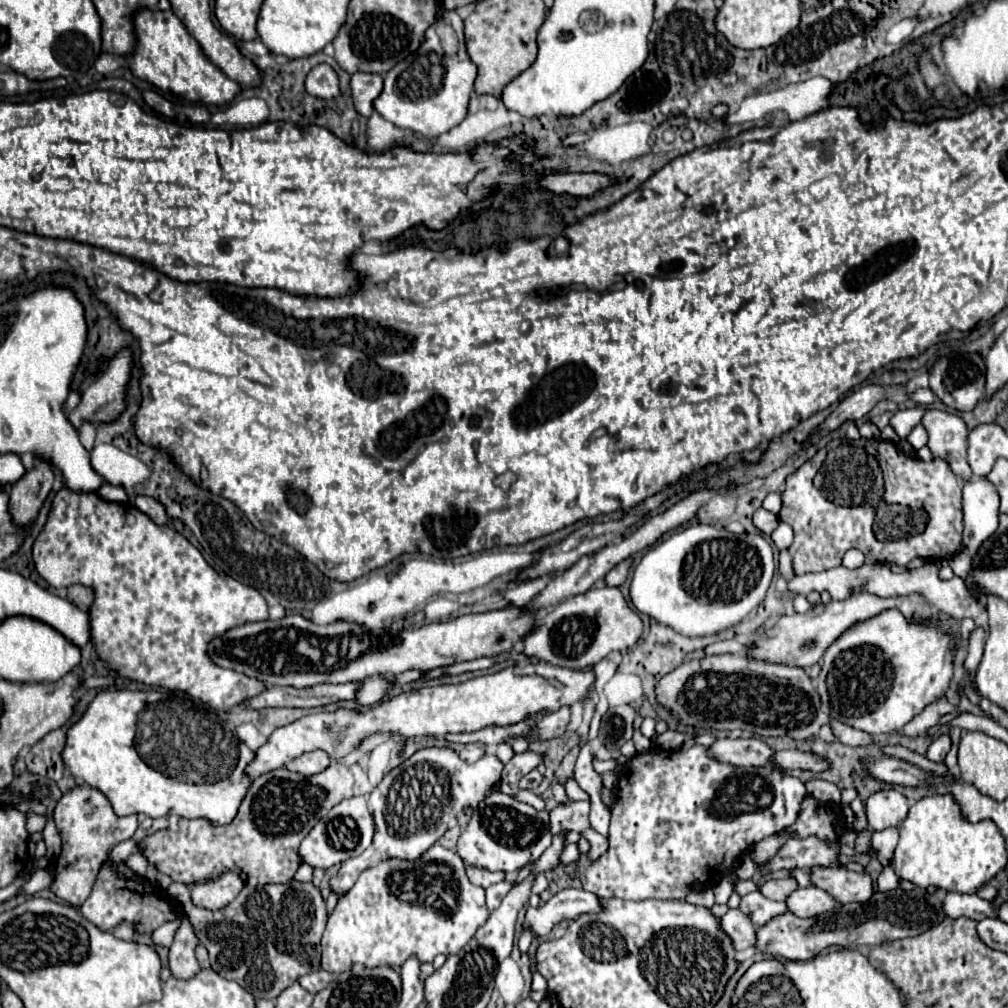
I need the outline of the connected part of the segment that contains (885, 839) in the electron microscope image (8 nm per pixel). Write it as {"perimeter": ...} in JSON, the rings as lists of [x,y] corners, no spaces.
{"perimeter":[[[896,827],[872,833],[872,847],[874,847],[876,857],[882,863],[882,867],[890,865],[892,849],[896,849],[896,841],[898,841],[898,829]]]}

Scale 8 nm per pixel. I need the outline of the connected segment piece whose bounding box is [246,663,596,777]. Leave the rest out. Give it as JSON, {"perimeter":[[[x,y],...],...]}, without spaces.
{"perimeter":[[[542,663],[542,669],[538,665],[514,665],[498,673],[474,677],[458,685],[436,685],[422,687],[420,691],[402,693],[362,713],[338,709],[334,713],[306,715],[292,725],[276,729],[268,743],[256,751],[256,759],[246,767],[246,773],[250,777],[256,777],[280,769],[294,757],[314,749],[322,749],[330,757],[342,757],[354,751],[362,737],[380,731],[392,731],[404,737],[440,737],[446,733],[472,733],[488,725],[516,725],[516,721],[524,721],[524,717],[532,717],[536,713],[554,713],[564,705],[570,707],[576,701],[588,699],[594,691],[594,683],[594,671],[564,669],[550,663]]]}

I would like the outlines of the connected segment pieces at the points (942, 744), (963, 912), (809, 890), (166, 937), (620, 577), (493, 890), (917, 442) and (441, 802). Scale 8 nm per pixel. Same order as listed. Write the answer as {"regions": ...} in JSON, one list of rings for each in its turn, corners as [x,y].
{"regions":[[[[940,735],[940,737],[936,737],[936,739],[930,743],[930,747],[928,747],[928,751],[926,751],[926,757],[928,757],[930,761],[934,761],[934,763],[942,763],[948,751],[950,751],[950,737],[948,737],[948,735]]],[[[946,893],[944,897],[944,911],[948,917],[970,917],[974,921],[982,921],[984,917],[998,917],[996,907],[992,901],[986,901],[978,895],[960,895],[960,893]]],[[[814,885],[796,889],[786,899],[786,903],[796,917],[818,917],[820,913],[828,913],[836,907],[836,899],[824,889],[818,889]]],[[[176,919],[176,921],[164,923],[162,927],[158,927],[158,929],[152,933],[152,943],[154,943],[154,945],[160,945],[160,947],[170,947],[172,937],[174,937],[178,925],[180,925],[180,921]]],[[[626,559],[626,561],[622,561],[620,565],[616,565],[616,567],[606,575],[604,583],[606,583],[608,587],[620,587],[620,585],[626,581],[626,575],[628,575],[628,569],[630,569],[630,563],[632,563],[632,559]]],[[[502,881],[502,883],[496,883],[496,885],[490,885],[486,889],[486,907],[492,911],[500,905],[500,901],[506,897],[506,893],[512,889],[512,883],[508,881]]],[[[918,425],[918,427],[908,435],[908,441],[914,445],[914,449],[922,449],[922,447],[928,443],[928,433],[926,433],[924,425]]],[[[428,747],[416,751],[402,765],[384,775],[382,783],[370,793],[370,809],[374,815],[374,841],[360,855],[342,863],[340,871],[330,877],[330,891],[336,895],[348,893],[360,873],[386,861],[388,857],[416,861],[420,853],[426,853],[448,829],[450,817],[456,817],[464,807],[476,807],[490,791],[490,787],[500,781],[502,761],[486,753],[474,765],[466,765],[448,747]]]]}

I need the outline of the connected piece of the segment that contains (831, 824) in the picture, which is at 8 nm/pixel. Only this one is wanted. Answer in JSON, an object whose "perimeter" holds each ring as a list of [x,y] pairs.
{"perimeter":[[[806,797],[802,803],[802,813],[796,823],[788,827],[794,837],[816,835],[820,839],[832,841],[838,837],[838,815],[832,807],[818,803],[814,797]]]}

